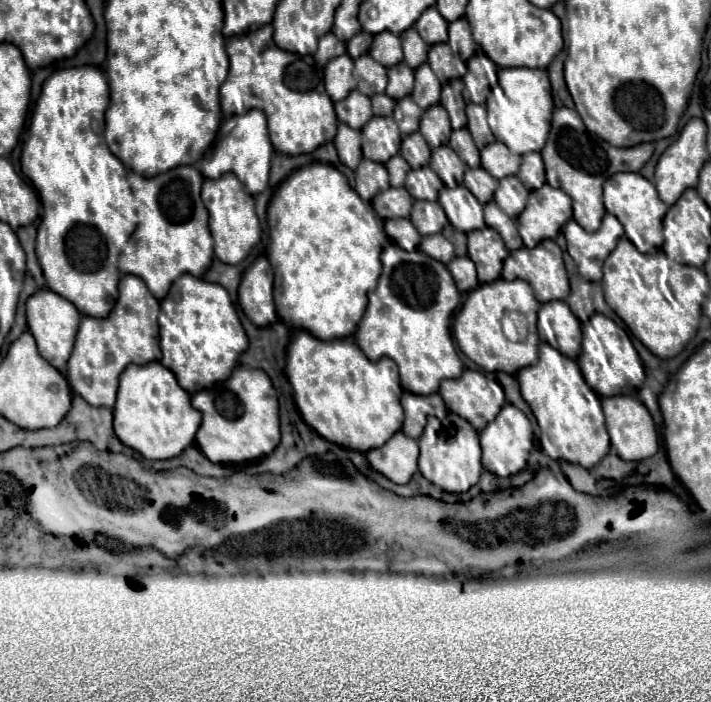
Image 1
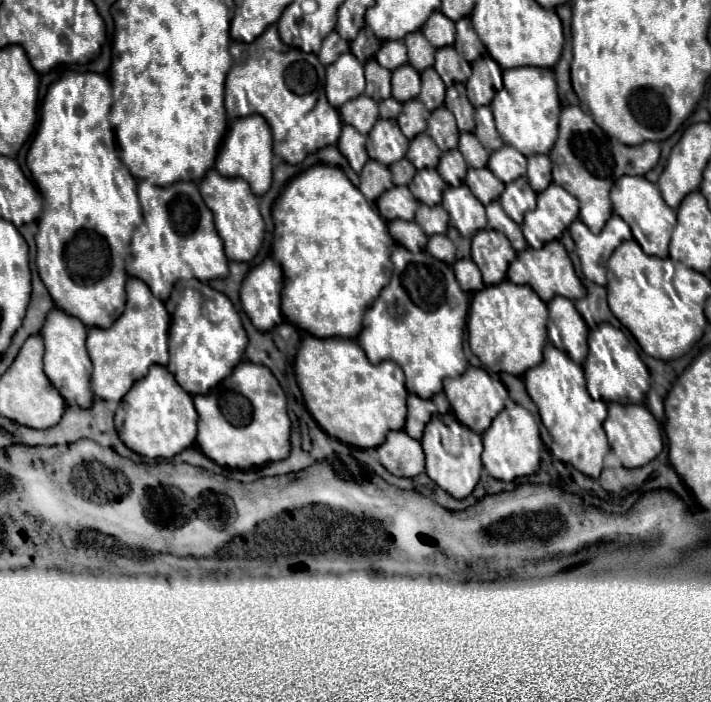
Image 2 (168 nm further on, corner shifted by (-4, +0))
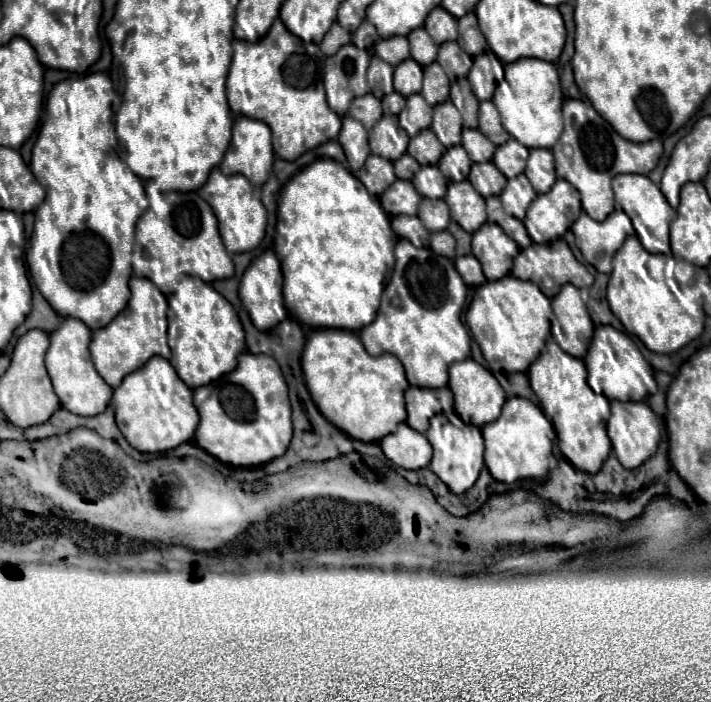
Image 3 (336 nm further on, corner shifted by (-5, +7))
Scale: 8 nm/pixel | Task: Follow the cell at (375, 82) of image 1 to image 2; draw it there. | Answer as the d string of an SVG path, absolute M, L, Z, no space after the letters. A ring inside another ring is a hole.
M370 59L364 63L366 67L366 95L370 95L370 99L374 101L382 101L390 97L390 71L380 67L380 63L376 59Z

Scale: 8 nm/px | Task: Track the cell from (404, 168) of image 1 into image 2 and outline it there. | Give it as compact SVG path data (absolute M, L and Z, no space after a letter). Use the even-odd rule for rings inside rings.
M400 159L398 163L392 163L390 171L392 171L394 185L408 185L410 179L414 177L414 173L416 173L414 165L408 159Z

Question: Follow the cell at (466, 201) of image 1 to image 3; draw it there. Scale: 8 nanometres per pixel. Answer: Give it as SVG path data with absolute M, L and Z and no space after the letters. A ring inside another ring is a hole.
M469 180L451 182L445 200L451 208L451 218L465 232L475 232L481 228L481 224L487 222L487 214L483 196L479 196L479 192L475 192L475 188L469 184L471 184Z

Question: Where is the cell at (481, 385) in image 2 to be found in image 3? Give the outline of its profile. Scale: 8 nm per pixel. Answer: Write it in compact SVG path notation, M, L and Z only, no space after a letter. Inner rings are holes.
M473 358L451 364L451 368L449 368L449 388L455 396L455 412L461 416L461 420L465 424L483 426L483 424L495 422L499 418L501 408L505 404L505 390L495 380L495 376L487 368L477 364Z

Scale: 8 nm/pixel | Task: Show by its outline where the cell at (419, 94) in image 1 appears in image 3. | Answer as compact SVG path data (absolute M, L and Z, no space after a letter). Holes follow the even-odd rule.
M433 62L429 66L423 66L423 90L421 96L431 104L439 104L445 102L449 98L449 80L443 72L443 68Z

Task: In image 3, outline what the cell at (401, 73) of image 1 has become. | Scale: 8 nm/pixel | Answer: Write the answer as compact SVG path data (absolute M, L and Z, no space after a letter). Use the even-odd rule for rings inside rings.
M407 58L395 66L393 84L395 92L399 92L401 96L407 98L411 94L417 94L421 90L421 82L423 82L423 70L413 58Z

